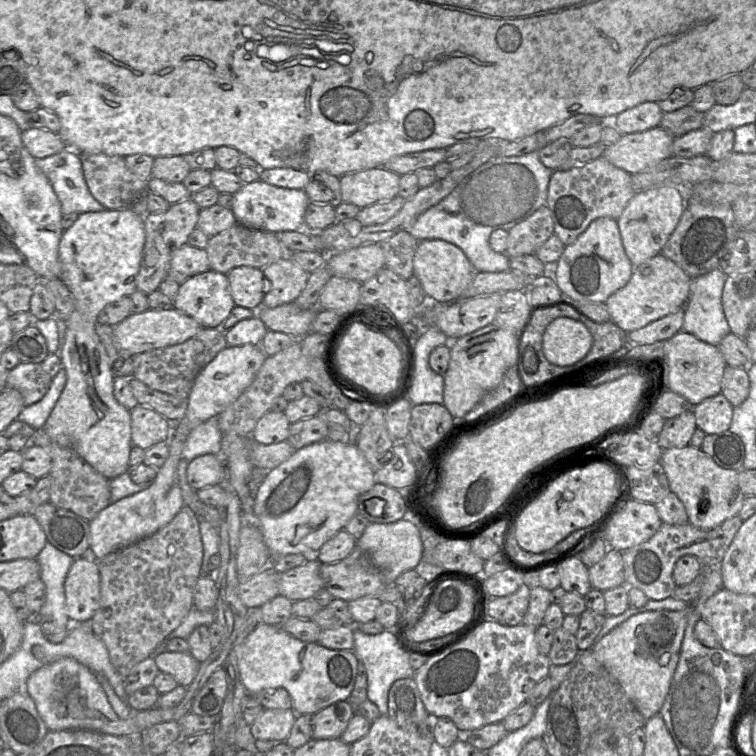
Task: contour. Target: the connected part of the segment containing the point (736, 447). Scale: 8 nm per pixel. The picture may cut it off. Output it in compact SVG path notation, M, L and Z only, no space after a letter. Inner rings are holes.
M730 430L718 434L706 434L701 450L721 467L734 470L743 468L744 444L740 437Z

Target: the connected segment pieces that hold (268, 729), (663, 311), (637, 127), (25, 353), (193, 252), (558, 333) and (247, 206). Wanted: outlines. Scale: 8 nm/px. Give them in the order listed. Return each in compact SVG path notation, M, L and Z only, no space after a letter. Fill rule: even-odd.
M264 709L250 725L257 740L285 742L298 714L293 709Z
M658 254L635 266L628 283L605 301L611 321L627 333L684 309L691 293L692 278L676 263Z
M647 101L616 115L612 122L621 134L645 131L660 126L663 111L657 102Z
M34 325L14 333L11 348L24 363L40 364L49 354L45 338Z
M185 244L173 252L167 277L181 285L188 278L208 270L206 250Z
M567 317L553 320L543 334L542 349L546 359L557 366L569 366L583 359L592 346L586 326Z
M259 179L244 184L233 195L231 210L238 224L250 229L281 233L305 229L305 212L309 203L304 190L281 188Z

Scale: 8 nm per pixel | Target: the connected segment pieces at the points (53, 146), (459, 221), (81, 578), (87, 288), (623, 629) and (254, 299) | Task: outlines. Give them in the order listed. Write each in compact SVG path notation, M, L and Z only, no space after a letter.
M30 128L21 133L22 143L35 159L55 155L67 148L60 134L42 128Z
M536 151L522 156L495 156L466 176L454 190L422 213L408 231L417 240L440 239L459 247L466 255L476 272L503 272L510 269L509 258L505 253L495 252L489 238L494 230L509 231L518 223L529 218L540 207L547 205L548 185L553 170L547 168Z
M76 558L64 583L66 613L71 625L89 622L99 606L100 573L96 562Z
M130 208L81 213L73 225L64 231L59 243L61 279L71 292L75 306L65 321L65 341L60 348L62 367L66 371L66 386L60 395L43 431L61 447L76 452L84 461L107 479L129 471L131 414L114 397L114 374L109 356L96 333L97 317L101 310L123 297L130 296L136 287L143 249L146 241L144 217Z
M694 603L680 611L654 610L636 614L610 631L591 648L637 711L646 719L658 714L676 670L684 631Z
M240 266L227 273L229 290L236 306L258 310L266 294L263 269Z

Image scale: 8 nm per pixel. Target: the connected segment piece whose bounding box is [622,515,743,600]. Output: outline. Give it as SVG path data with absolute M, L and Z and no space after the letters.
M739 515L726 519L711 530L700 529L690 523L663 523L649 540L622 552L625 585L640 589L649 600L671 597L676 588L672 573L677 560L684 555L692 555L704 567L718 567L742 523Z

